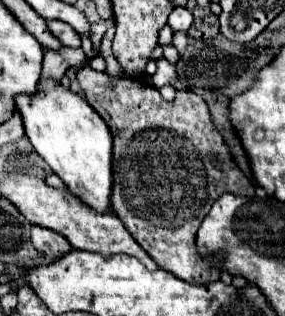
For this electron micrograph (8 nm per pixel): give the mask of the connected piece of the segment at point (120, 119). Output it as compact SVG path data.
M84 67L82 71L78 71L78 83L80 83L80 87L82 87L84 93L86 93L86 101L88 101L88 103L92 105L92 109L106 121L108 129L112 131L112 139L114 139L114 147L112 147L112 211L124 221L124 225L126 225L126 229L130 231L130 235L138 241L138 245L142 245L142 247L146 249L146 253L158 263L160 269L166 269L166 271L170 271L172 275L182 277L182 281L188 281L188 283L192 283L192 285L204 285L204 281L218 281L218 279L220 279L220 269L214 267L214 265L210 265L212 261L208 261L206 257L200 257L200 255L196 253L196 231L198 231L198 225L200 225L202 219L208 215L210 207L214 205L214 201L216 201L220 195L232 193L232 195L238 195L238 197L248 197L248 195L254 195L254 185L252 185L250 179L238 169L238 165L232 161L232 155L230 155L230 151L228 151L228 147L226 147L222 135L216 131L216 127L214 127L214 123L212 123L212 117L210 117L210 111L208 111L208 107L206 107L206 103L204 103L202 97L198 97L198 95L192 93L192 91L178 91L174 101L164 101L162 95L158 93L158 89L152 87L150 83L146 83L146 81L132 79L132 77L130 77L130 79L128 79L128 77L120 77L120 79L114 81L114 83L116 83L114 87L110 87L108 81L110 81L110 75L98 73L98 71L90 69L90 67Z

